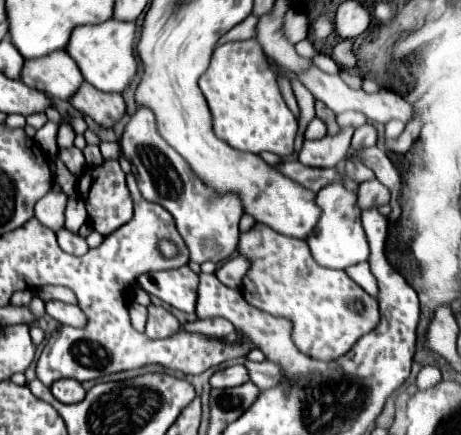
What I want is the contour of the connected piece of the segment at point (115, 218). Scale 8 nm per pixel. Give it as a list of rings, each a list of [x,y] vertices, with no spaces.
[[[108,159],[96,167],[88,167],[78,181],[78,193],[86,201],[92,229],[96,229],[104,237],[110,235],[112,231],[116,231],[118,227],[126,225],[126,221],[130,221],[130,217],[134,217],[134,201],[126,187],[126,173],[122,171],[122,167],[116,159]]]

